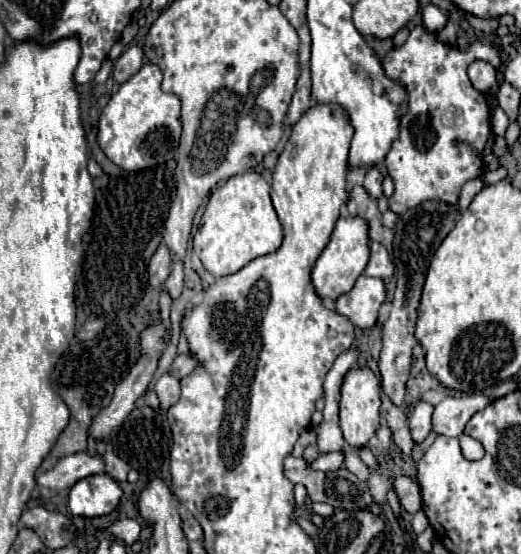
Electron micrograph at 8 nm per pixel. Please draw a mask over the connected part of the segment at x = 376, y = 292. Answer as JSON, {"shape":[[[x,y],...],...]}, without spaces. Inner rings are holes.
{"shape":[[[361,274],[355,282],[355,286],[341,294],[335,304],[337,312],[351,318],[355,326],[367,330],[377,322],[379,306],[385,300],[385,284],[379,278],[369,278]]]}

